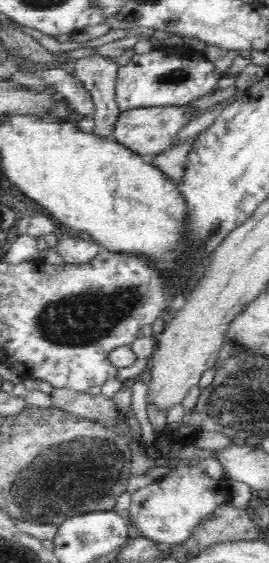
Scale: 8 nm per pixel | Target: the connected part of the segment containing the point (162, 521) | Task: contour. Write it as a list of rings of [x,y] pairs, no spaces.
[[[183,466],[174,469],[161,481],[152,481],[147,487],[135,491],[131,498],[131,521],[141,531],[141,535],[163,545],[182,545],[187,542],[194,535],[195,529],[204,522],[209,522],[221,507],[227,506],[231,501],[230,489],[221,485],[222,481],[209,477],[203,468]]]

